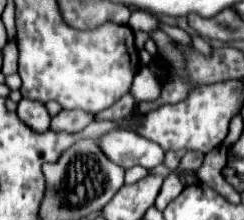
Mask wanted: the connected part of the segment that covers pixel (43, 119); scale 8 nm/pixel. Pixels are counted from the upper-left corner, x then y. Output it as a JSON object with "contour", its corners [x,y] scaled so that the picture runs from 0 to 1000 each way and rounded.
{"contour":[[[86,455],[78,491],[70,491],[70,527],[152,609],[176,609],[201,591],[209,527],[193,518],[176,473],[152,473],[135,455]]]}

